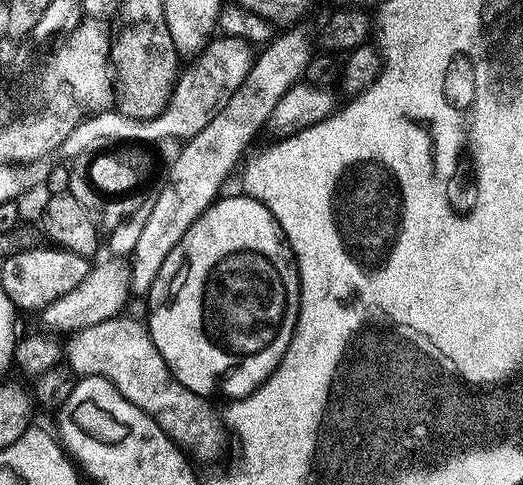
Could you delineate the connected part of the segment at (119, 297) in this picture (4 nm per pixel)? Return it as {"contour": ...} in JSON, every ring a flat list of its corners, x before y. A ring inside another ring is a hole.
{"contour":[[122,258,99,259,90,269,90,273,80,282,80,286,68,290,64,298,56,298,48,307,43,308,40,313,40,319,48,324,49,329,59,333,73,334,79,332,81,328,96,326,96,322,110,320,123,311,126,299,132,296,130,287,131,265,125,264,126,260],[56,328,56,329,54,329],[62,331,62,332,61,332]]}

